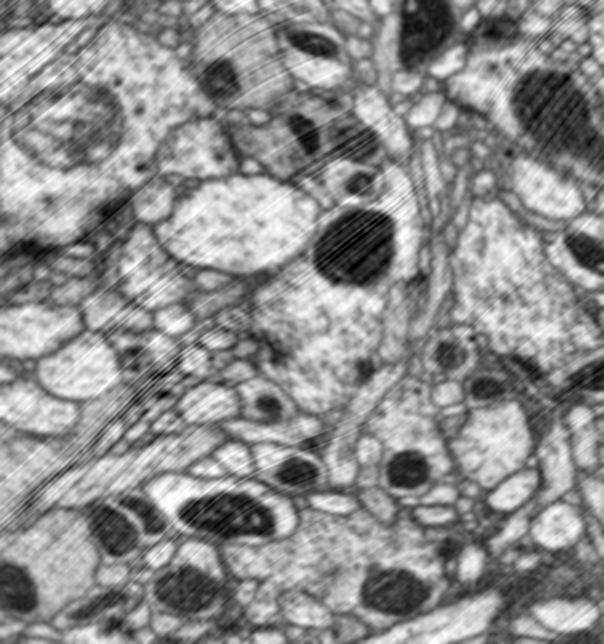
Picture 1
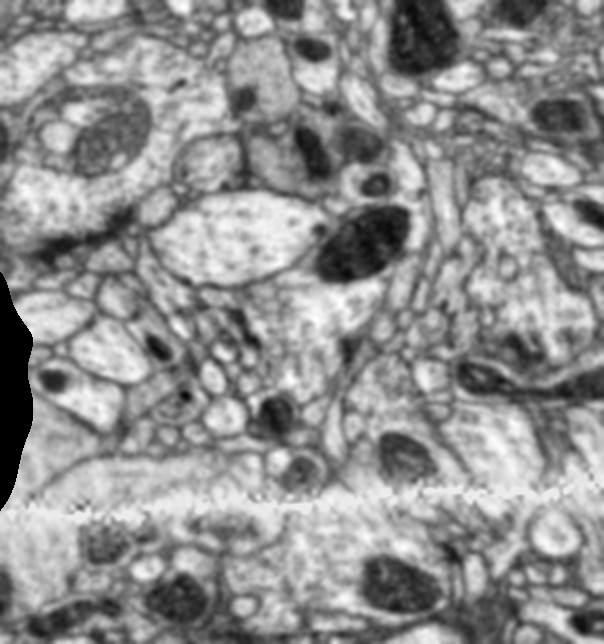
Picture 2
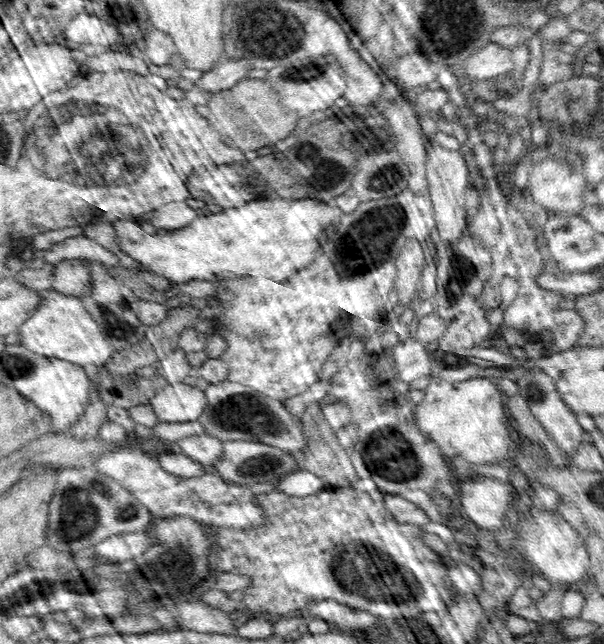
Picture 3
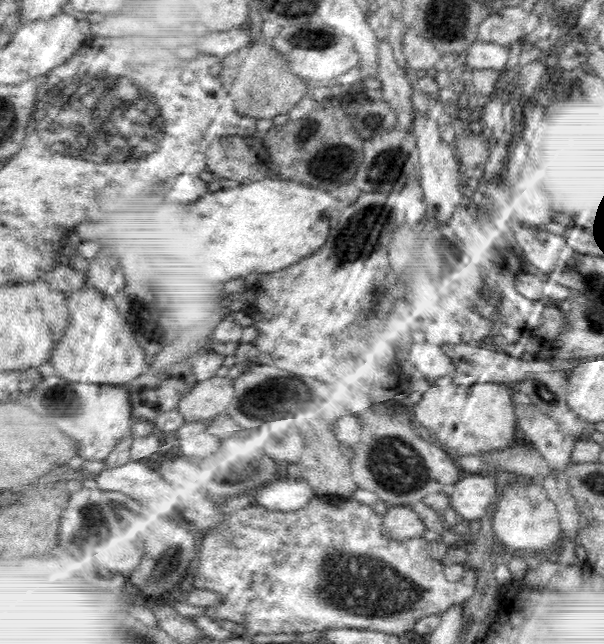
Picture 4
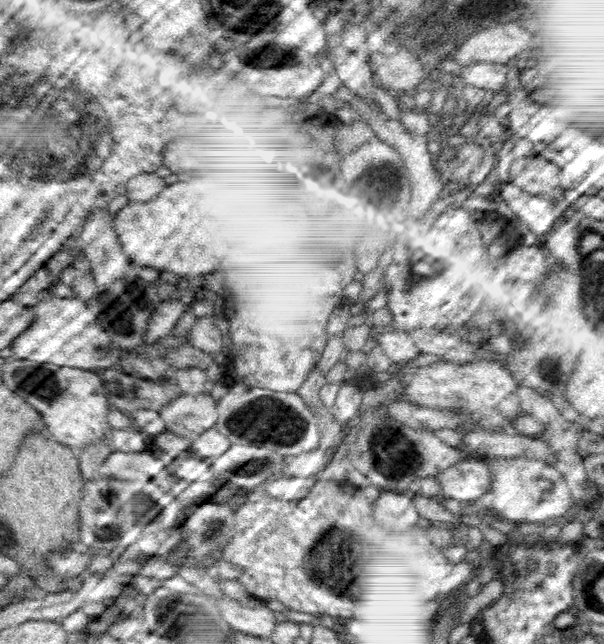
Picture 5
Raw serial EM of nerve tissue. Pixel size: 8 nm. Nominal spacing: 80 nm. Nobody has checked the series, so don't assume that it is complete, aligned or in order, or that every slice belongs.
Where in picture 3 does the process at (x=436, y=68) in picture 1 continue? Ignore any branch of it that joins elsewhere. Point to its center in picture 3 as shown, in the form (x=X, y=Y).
(x=490, y=62)

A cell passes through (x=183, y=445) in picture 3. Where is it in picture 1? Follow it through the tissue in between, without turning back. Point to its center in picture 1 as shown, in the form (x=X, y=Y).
(x=232, y=456)

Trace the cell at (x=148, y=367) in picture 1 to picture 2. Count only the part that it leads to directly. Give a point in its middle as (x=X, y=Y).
(x=152, y=333)

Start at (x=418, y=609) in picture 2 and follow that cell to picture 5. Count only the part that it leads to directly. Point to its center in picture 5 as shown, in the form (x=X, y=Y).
(x=331, y=556)

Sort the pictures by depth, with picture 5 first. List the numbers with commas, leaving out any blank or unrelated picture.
5, 4, 3, 2, 1

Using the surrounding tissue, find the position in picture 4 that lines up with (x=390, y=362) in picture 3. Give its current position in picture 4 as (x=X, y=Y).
(x=411, y=365)

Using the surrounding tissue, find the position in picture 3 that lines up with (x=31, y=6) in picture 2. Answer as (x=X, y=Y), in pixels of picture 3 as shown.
(x=36, y=23)

